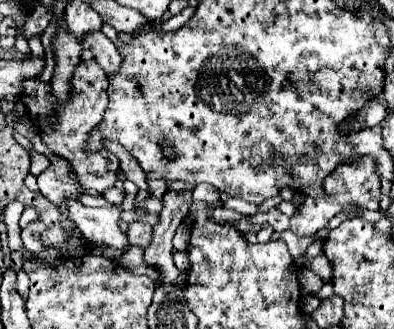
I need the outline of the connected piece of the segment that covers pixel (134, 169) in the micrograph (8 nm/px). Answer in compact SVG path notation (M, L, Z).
M107 144L107 150L119 156L121 172L125 174L125 178L131 180L131 182L135 182L141 190L147 190L147 192L149 192L149 184L147 184L145 172L141 170L139 162L137 162L133 156L129 156L129 152L125 152L125 148L121 148L121 144Z

